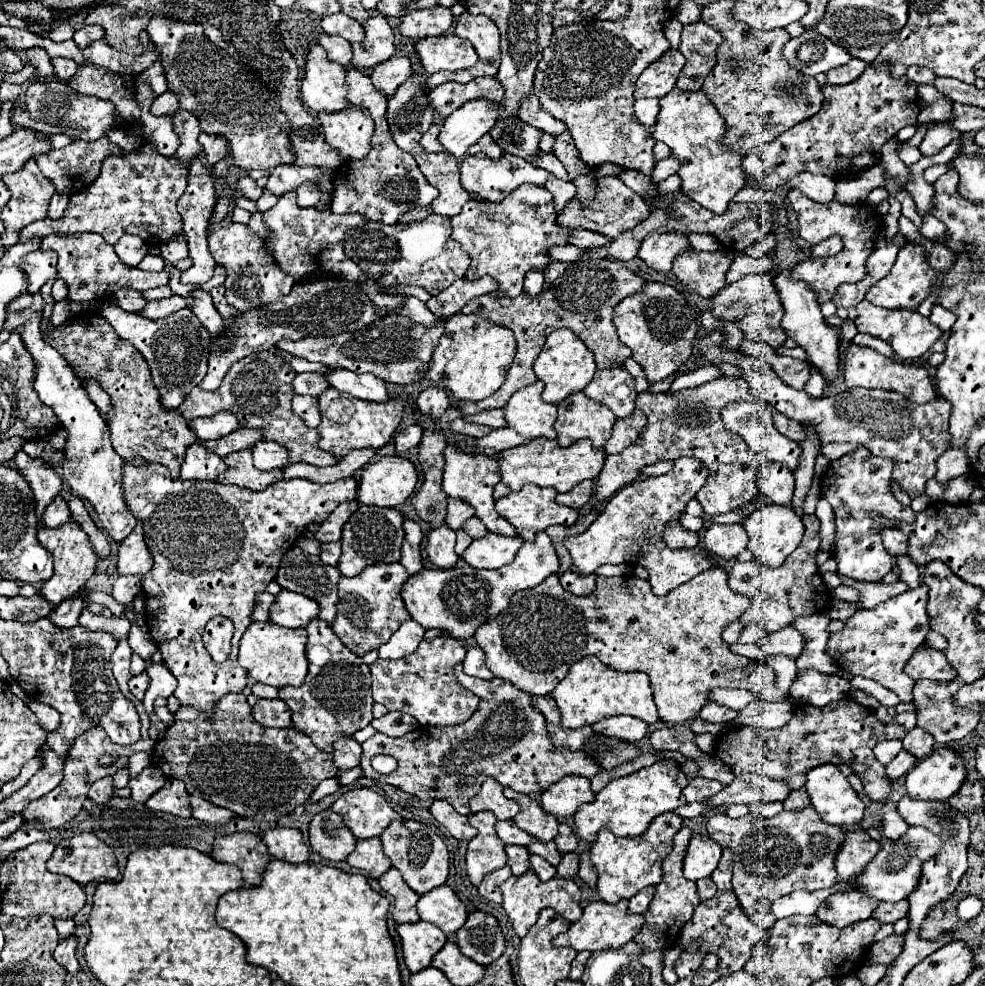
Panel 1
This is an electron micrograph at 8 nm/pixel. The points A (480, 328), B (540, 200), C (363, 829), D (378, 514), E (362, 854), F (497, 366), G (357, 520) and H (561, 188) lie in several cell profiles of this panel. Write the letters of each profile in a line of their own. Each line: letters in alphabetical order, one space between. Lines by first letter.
A F
B
C
D G
E
H

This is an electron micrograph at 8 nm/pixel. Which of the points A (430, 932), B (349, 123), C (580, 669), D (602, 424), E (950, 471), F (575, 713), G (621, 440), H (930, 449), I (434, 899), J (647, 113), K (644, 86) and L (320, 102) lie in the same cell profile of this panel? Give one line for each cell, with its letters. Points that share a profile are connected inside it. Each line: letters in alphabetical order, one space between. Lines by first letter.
A
B
C F
D
E
G
H
I
J
K
L

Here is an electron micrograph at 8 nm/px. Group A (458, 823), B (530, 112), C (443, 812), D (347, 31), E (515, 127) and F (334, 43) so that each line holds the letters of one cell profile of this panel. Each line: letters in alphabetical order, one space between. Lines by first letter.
A C
B
D
E
F

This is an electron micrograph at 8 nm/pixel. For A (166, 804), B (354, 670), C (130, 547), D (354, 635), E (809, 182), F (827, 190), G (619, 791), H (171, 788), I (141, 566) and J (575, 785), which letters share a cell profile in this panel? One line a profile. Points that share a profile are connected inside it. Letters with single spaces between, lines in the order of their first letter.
A H
B
C I
D
E F
G
J

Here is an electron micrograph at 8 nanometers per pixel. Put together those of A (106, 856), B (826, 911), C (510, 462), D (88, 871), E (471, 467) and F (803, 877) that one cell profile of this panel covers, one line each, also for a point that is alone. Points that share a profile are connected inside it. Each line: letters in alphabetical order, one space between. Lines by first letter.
A D
B
C
E
F

